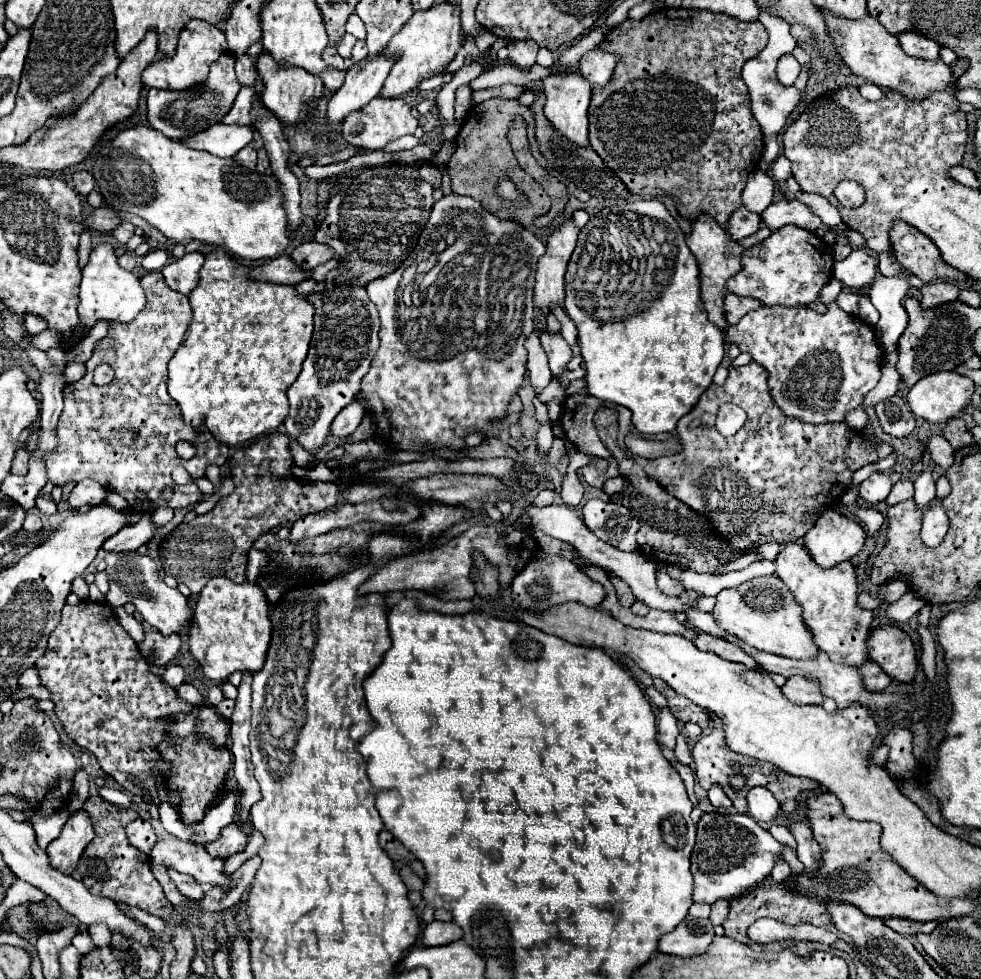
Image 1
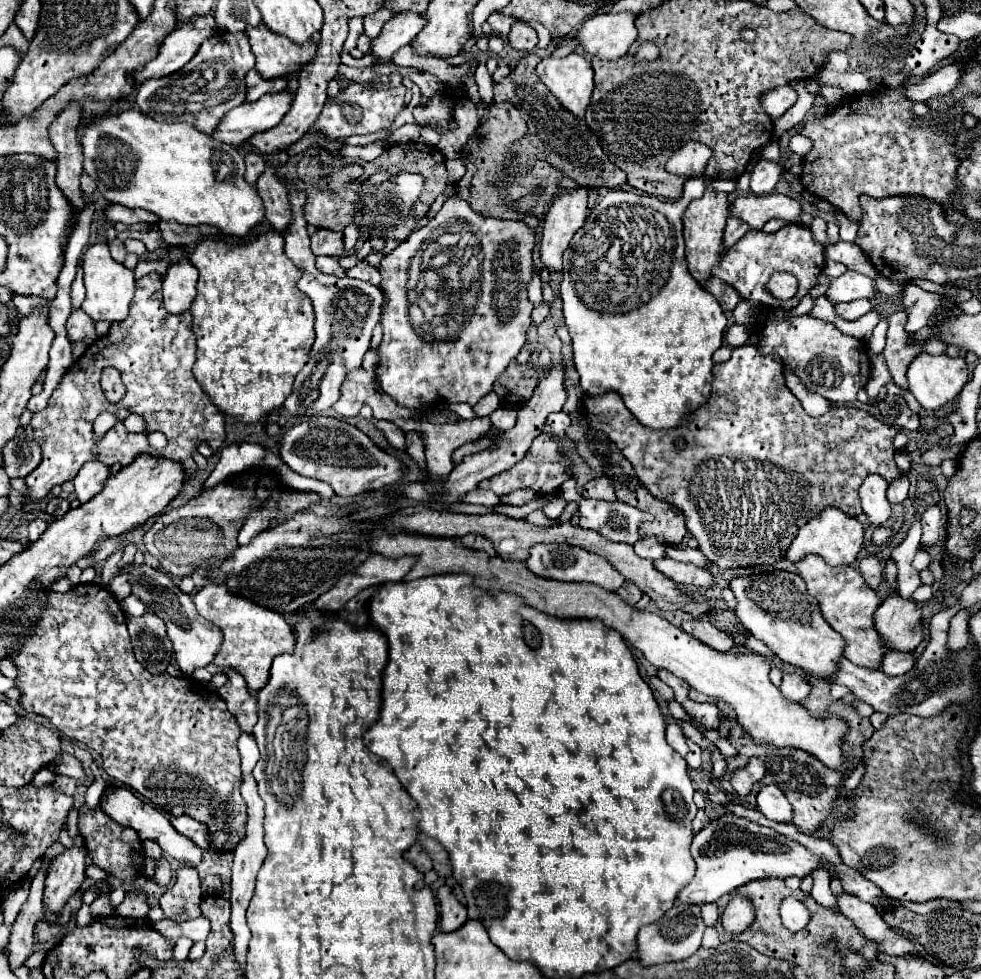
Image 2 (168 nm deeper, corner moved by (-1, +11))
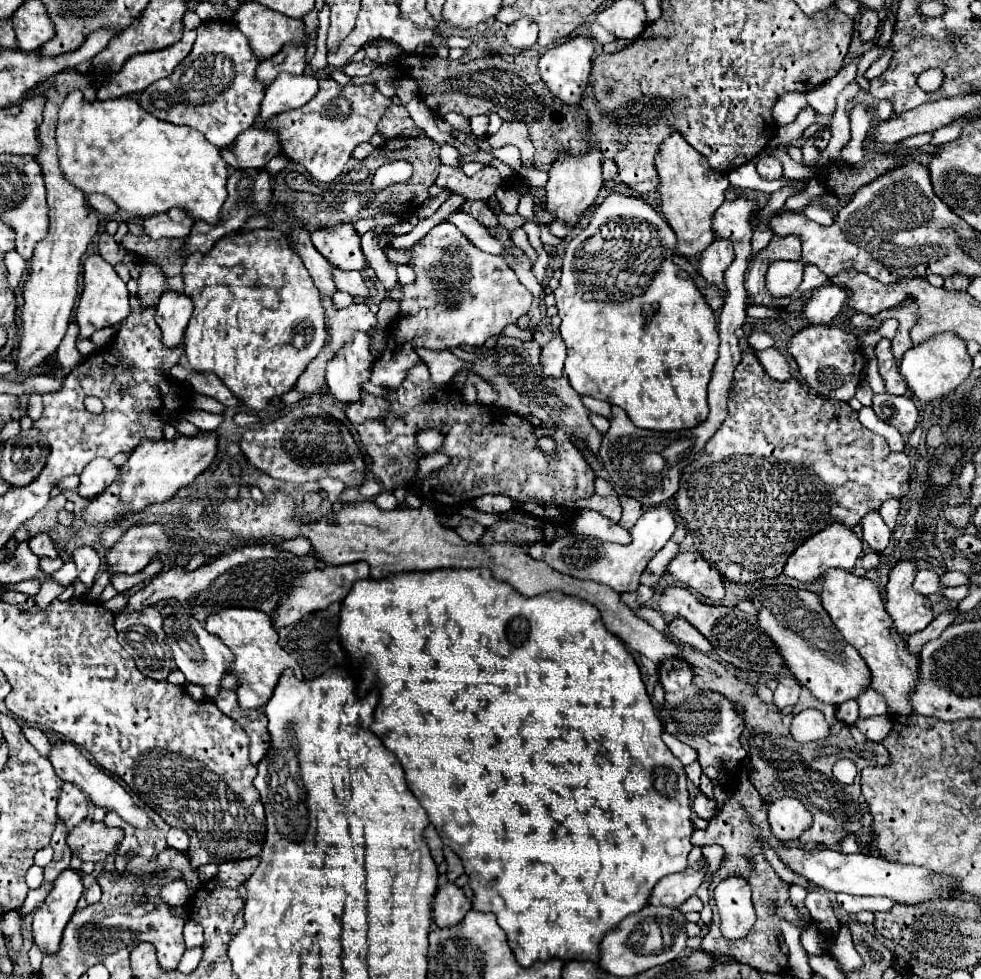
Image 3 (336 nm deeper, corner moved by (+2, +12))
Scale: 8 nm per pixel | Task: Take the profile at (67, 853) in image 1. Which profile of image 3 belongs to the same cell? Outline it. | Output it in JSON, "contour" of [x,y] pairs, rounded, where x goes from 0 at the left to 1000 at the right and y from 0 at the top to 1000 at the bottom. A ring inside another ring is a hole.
{"contour":[[[67,887],[55,899],[53,909],[47,919],[35,932],[33,954],[35,962],[43,968],[43,972],[57,972],[61,966],[61,958],[65,946],[77,930],[77,921],[86,911],[86,901],[82,889]]]}

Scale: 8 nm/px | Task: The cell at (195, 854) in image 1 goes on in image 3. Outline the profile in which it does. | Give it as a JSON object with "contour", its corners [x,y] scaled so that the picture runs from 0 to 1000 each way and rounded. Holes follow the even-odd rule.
{"contour":[[[55,758],[53,770],[51,770],[51,778],[55,782],[55,789],[65,799],[73,799],[80,805],[84,805],[92,813],[92,817],[96,819],[98,825],[106,825],[108,829],[118,829],[126,840],[130,840],[133,844],[137,844],[141,848],[153,848],[153,844],[157,842],[155,836],[151,836],[149,829],[143,823],[139,823],[139,819],[133,815],[133,811],[112,791],[100,787],[73,758]]]}

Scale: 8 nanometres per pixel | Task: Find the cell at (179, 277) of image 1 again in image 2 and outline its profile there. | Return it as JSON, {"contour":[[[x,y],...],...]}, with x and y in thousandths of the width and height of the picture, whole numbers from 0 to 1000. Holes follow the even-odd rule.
{"contour":[[[191,263],[172,273],[166,287],[166,312],[172,320],[185,322],[195,316],[197,303],[201,299],[201,283],[203,277],[193,269]]]}

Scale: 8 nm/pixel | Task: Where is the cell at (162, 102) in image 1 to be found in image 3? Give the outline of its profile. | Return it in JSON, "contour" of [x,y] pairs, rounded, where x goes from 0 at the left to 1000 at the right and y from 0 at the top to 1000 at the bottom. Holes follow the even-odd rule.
{"contour":[[[208,22],[196,53],[171,80],[153,86],[143,96],[143,108],[163,123],[204,133],[222,151],[236,151],[241,141],[261,125],[259,114],[263,114],[263,102],[269,94],[267,86],[259,82],[263,63],[239,22]]]}

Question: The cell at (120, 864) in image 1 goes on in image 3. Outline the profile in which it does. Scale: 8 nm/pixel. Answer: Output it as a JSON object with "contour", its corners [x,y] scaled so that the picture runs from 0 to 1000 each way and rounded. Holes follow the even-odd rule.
{"contour":[[[84,838],[69,852],[69,864],[82,878],[104,880],[106,876],[118,870],[124,856],[126,856],[124,846],[112,846],[106,840]]]}

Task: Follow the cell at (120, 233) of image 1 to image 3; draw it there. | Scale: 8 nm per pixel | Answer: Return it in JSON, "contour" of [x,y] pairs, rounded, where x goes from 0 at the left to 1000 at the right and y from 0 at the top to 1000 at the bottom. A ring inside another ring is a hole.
{"contour":[[[128,239],[122,247],[124,253],[139,257],[145,264],[153,264],[157,268],[161,268],[165,272],[165,276],[169,276],[171,282],[171,296],[177,298],[188,298],[188,286],[186,286],[186,270],[188,264],[183,261],[183,245],[175,245],[175,243],[165,243],[165,245],[155,245],[151,241],[137,241],[137,239]]]}

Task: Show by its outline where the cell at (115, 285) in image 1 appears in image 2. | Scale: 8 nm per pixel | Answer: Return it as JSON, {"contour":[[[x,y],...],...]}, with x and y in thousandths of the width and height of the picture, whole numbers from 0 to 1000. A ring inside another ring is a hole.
{"contour":[[[105,248],[93,250],[85,260],[85,277],[87,277],[87,295],[89,303],[83,312],[83,316],[95,326],[95,328],[125,328],[131,322],[131,307],[138,299],[138,281],[134,275],[125,273],[111,260],[111,252]]]}

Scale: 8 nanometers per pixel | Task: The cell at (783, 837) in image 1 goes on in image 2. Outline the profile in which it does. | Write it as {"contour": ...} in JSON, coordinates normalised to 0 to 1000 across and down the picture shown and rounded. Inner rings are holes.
{"contour":[[[833,888],[828,894],[829,906],[827,914],[833,922],[854,932],[853,920],[846,909],[847,895],[841,888]]]}

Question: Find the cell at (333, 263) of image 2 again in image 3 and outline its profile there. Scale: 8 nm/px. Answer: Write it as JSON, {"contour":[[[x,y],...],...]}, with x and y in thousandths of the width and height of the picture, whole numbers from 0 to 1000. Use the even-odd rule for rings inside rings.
{"contour":[[[340,274],[340,282],[338,286],[343,288],[343,294],[345,296],[351,296],[359,302],[377,302],[375,300],[375,294],[371,290],[371,284],[367,282],[367,278],[359,276],[359,278],[353,278],[353,276],[347,276],[347,274]]]}

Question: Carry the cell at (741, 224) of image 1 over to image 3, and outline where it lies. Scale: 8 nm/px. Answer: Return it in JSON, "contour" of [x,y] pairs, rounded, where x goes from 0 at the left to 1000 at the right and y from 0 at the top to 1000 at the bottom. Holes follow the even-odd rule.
{"contour":[[[732,243],[728,245],[720,257],[716,257],[714,261],[714,280],[730,290],[736,296],[738,302],[738,286],[736,286],[736,278],[744,272],[744,266],[748,266],[748,255],[746,255],[746,245],[742,243]]]}

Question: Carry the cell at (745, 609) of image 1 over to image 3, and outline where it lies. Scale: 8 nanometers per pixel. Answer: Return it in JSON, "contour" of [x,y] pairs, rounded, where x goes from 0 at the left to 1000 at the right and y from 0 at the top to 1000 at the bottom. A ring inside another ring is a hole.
{"contour":[[[785,597],[769,603],[762,611],[773,623],[773,641],[785,650],[801,682],[811,695],[815,695],[815,699],[826,703],[830,713],[854,721],[866,713],[873,713],[879,703],[887,701],[887,686],[883,686],[879,672],[852,644],[830,605],[801,597]]]}

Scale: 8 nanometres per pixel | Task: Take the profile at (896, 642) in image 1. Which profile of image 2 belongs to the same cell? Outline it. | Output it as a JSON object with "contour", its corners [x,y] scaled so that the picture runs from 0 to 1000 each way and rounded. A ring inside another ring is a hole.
{"contour":[[[908,604],[892,626],[892,640],[906,663],[933,665],[941,655],[939,618]]]}

